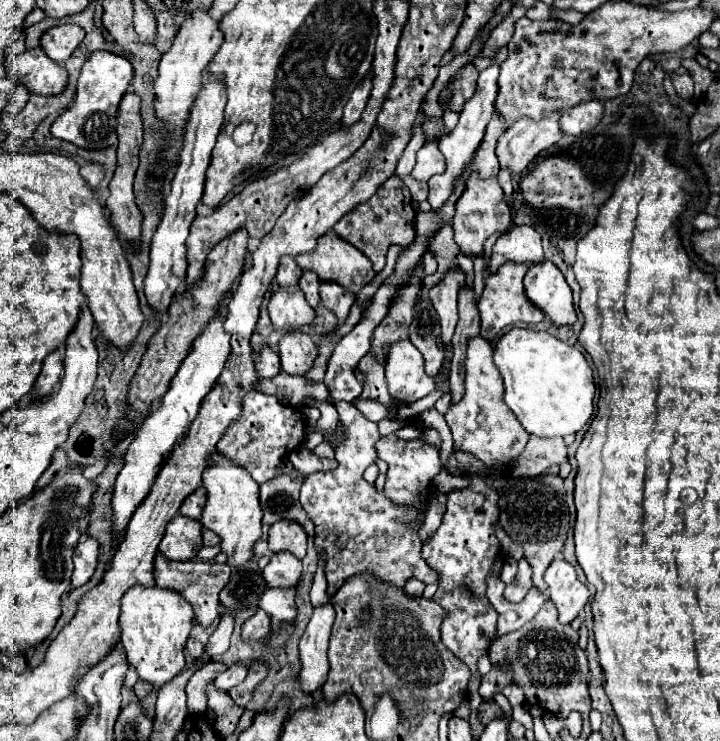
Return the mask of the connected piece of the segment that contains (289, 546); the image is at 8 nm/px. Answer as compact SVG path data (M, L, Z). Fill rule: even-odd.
M280 520L270 526L268 532L268 548L272 552L290 552L298 560L306 556L306 532L300 528L300 524L290 520Z

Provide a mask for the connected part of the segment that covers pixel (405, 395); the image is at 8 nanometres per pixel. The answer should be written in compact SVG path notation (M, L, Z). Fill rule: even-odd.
M408 340L390 348L386 382L390 394L405 402L415 402L436 388L436 380L424 372L424 358Z

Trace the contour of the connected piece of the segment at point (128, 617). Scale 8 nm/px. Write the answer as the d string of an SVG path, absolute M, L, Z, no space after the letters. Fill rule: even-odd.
M130 588L124 594L122 614L120 614L120 642L126 650L130 666L138 672L142 682L154 688L170 684L184 668L184 644L192 628L192 608L176 592L154 588Z

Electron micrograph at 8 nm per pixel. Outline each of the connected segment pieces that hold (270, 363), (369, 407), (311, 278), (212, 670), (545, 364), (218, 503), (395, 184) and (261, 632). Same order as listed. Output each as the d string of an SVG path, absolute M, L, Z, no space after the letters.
M264 346L258 360L256 360L256 372L260 378L274 378L280 374L280 358L278 352L270 346Z
M358 400L356 406L358 406L360 412L362 412L368 420L372 420L372 422L380 422L382 418L386 418L388 410L392 408L392 406L378 404L378 402L374 402L374 400Z
M304 272L302 278L300 278L300 284L298 284L298 286L300 286L300 290L304 292L308 304L310 304L312 308L316 308L316 306L320 304L320 294L318 294L320 280L318 280L318 276L316 276L314 272Z
M210 660L204 664L204 668L198 668L192 674L192 678L186 684L186 696L188 696L186 706L188 706L190 714L200 714L206 710L206 702L208 702L206 686L222 672L226 672L226 664Z
M512 328L494 348L494 364L504 380L504 402L528 434L568 436L576 434L592 416L594 376L584 354L550 336L530 328Z
M218 452L212 454L210 468L204 472L204 488L208 490L208 504L204 508L204 528L220 536L220 552L228 556L228 564L244 568L254 556L254 544L262 536L262 508L258 502L258 484L238 464L224 460Z
M390 176L376 190L376 194L370 200L358 204L352 212L348 212L344 218L340 218L334 224L332 230L342 240L350 242L362 254L366 254L372 260L372 264L374 264L374 272L378 272L378 270L384 268L386 252L388 252L388 248L392 244L402 244L402 246L412 244L412 240L416 236L416 232L414 232L414 218L416 218L416 210L414 210L414 204L412 204L408 188L404 186L404 182L398 176Z
M258 610L252 618L248 618L244 624L242 624L242 634L240 638L246 640L246 642L256 642L256 640L262 640L266 634L268 634L268 614L264 610Z

